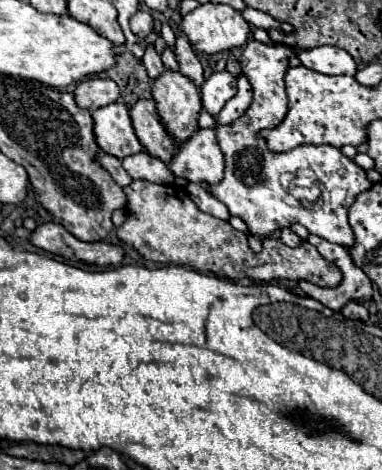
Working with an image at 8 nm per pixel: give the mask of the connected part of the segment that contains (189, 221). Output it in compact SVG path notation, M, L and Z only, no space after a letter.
M133 181L129 187L125 187L125 193L129 199L127 221L117 227L117 237L121 243L131 245L149 261L187 265L195 271L229 277L233 281L239 281L241 277L251 277L257 281L303 279L319 287L335 287L335 283L341 279L339 269L333 263L327 263L309 241L301 241L299 247L287 247L275 237L265 237L261 241L263 249L255 253L249 247L245 233L233 229L223 219L203 213L189 199L189 193L183 187Z

